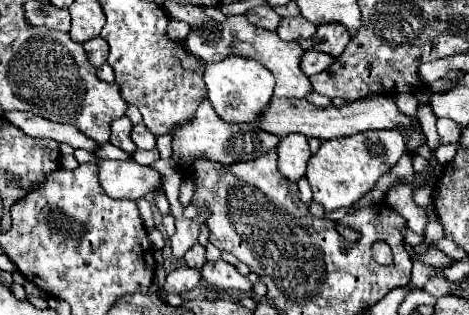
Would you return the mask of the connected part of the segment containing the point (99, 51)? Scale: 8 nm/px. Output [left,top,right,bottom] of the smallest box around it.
[83,37,107,67]

